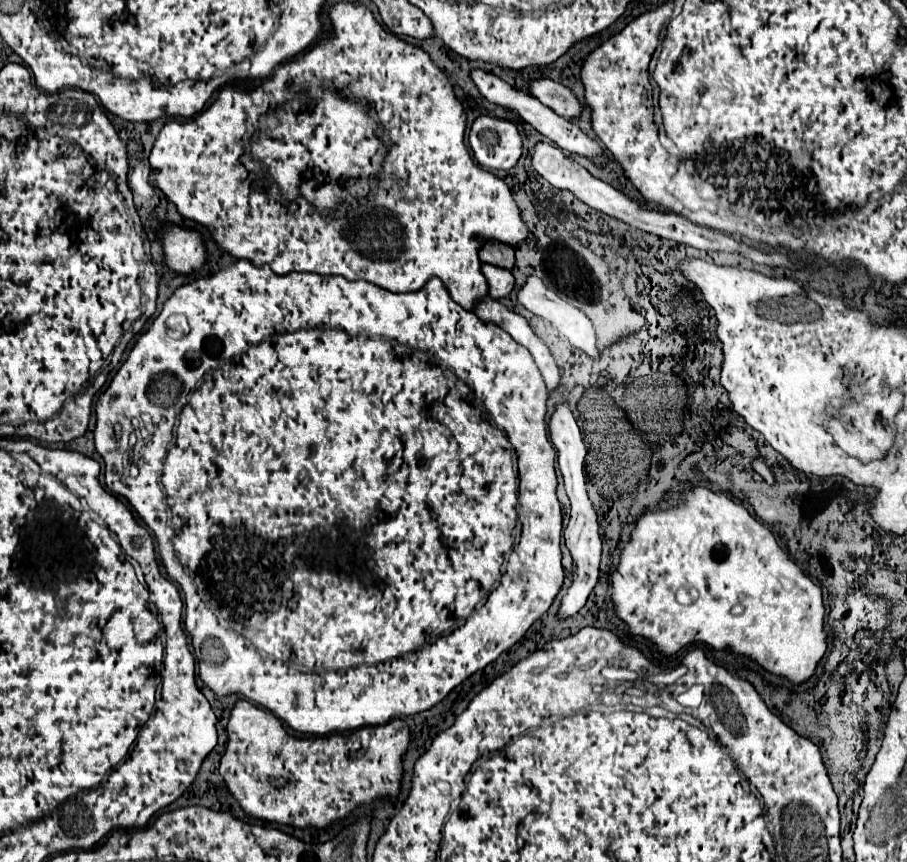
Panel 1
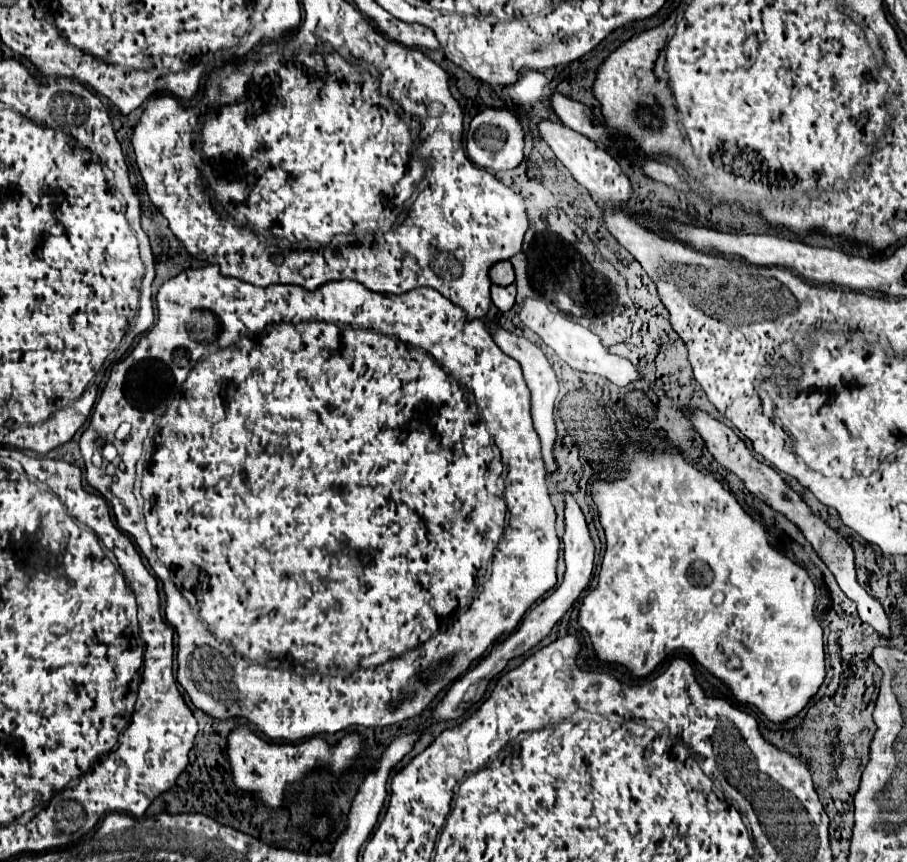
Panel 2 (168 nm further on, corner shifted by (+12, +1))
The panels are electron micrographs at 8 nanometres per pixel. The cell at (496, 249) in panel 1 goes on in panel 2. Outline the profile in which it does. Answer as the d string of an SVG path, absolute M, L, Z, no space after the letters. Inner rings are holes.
M500 261L496 263L492 269L490 269L490 277L496 285L500 287L506 287L506 285L512 285L514 283L514 269L510 265L510 261Z

